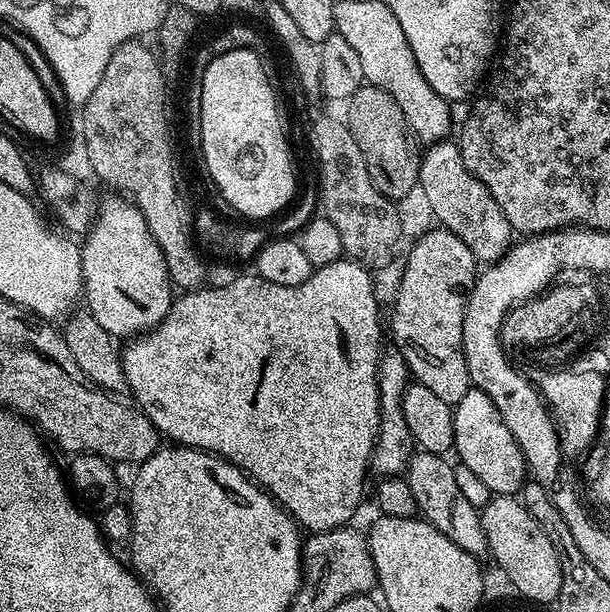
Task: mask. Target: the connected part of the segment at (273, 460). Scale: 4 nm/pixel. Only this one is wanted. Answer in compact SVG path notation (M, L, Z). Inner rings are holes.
M343 257L331 265L316 268L313 275L303 281L303 285L275 285L275 281L267 281L261 275L250 273L241 275L222 287L205 285L178 294L161 324L126 342L129 344L126 345L125 352L124 349L120 352L121 368L129 382L128 394L137 398L136 406L156 425L164 438L165 435L169 438L166 440L183 447L207 451L210 455L218 455L219 458L234 463L306 532L330 531L352 524L353 514L365 491L365 470L370 470L373 449L377 446L377 434L381 431L381 386L377 384L377 373L383 354L383 315L381 319L377 299L373 296L373 279L369 275L372 275L370 268Z

